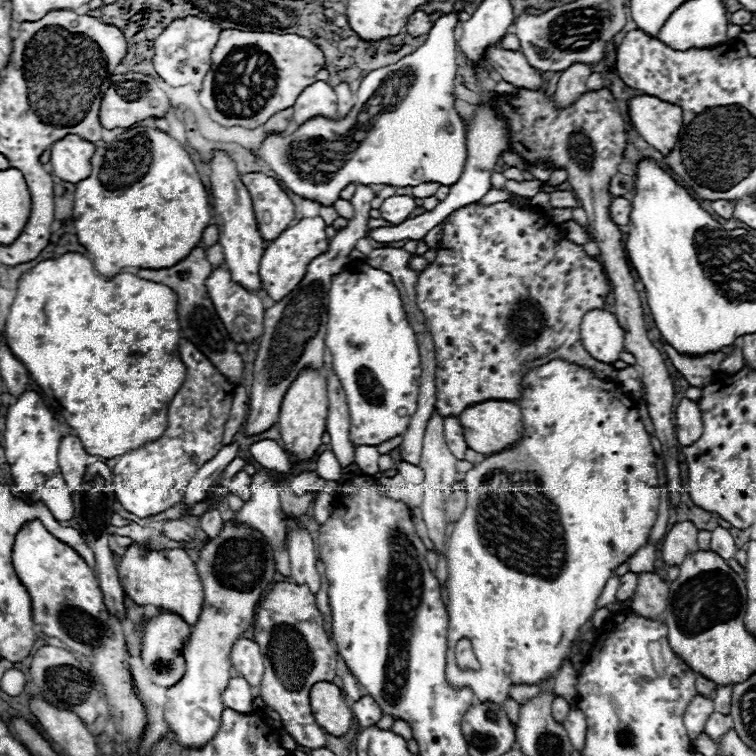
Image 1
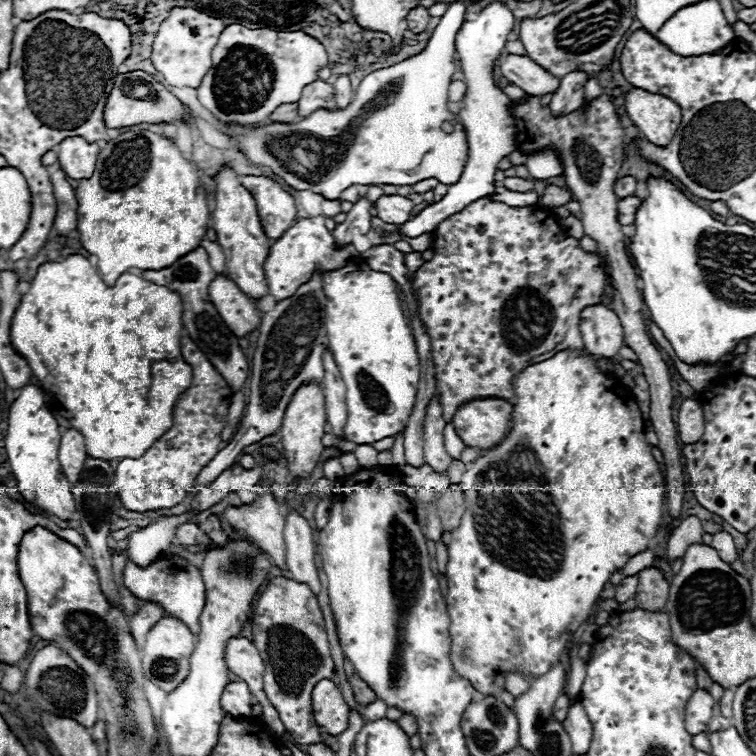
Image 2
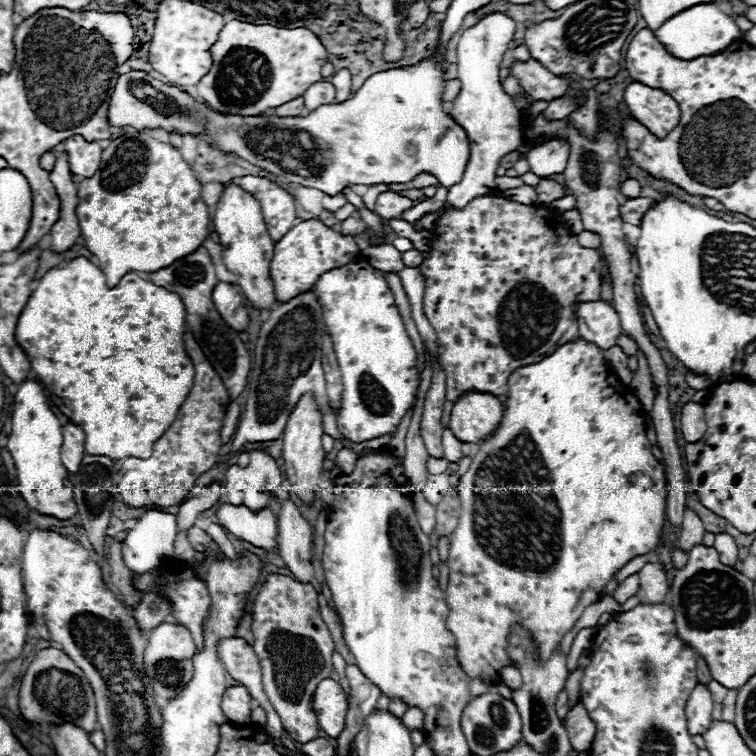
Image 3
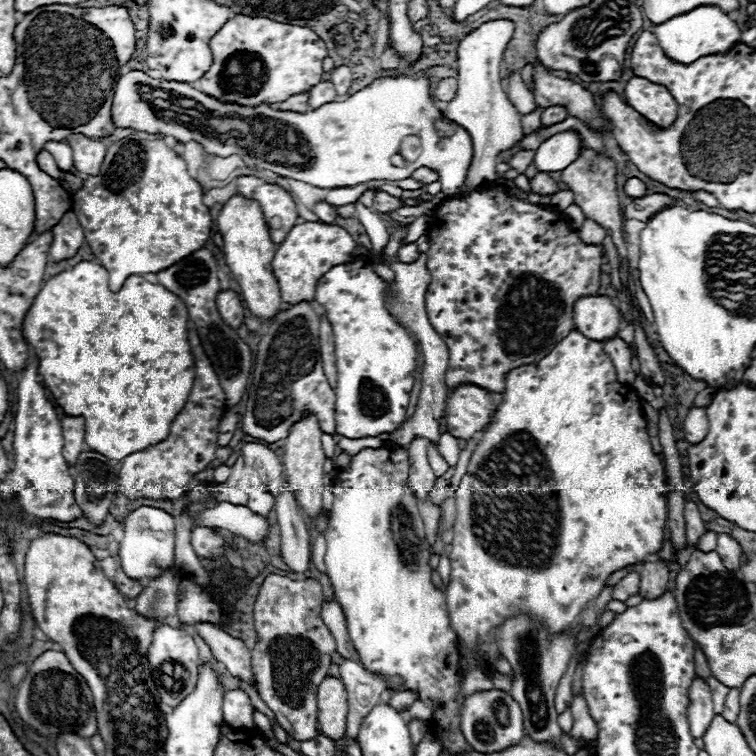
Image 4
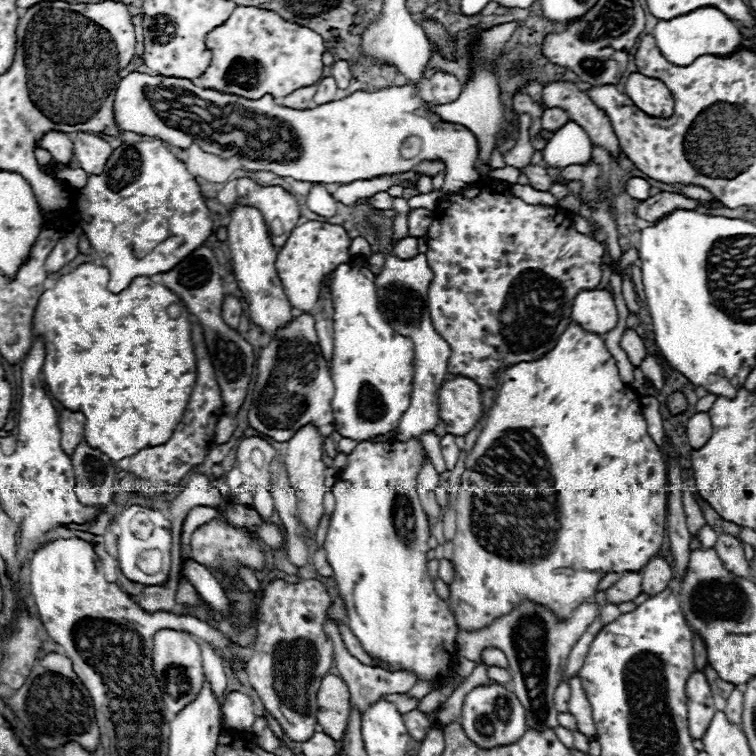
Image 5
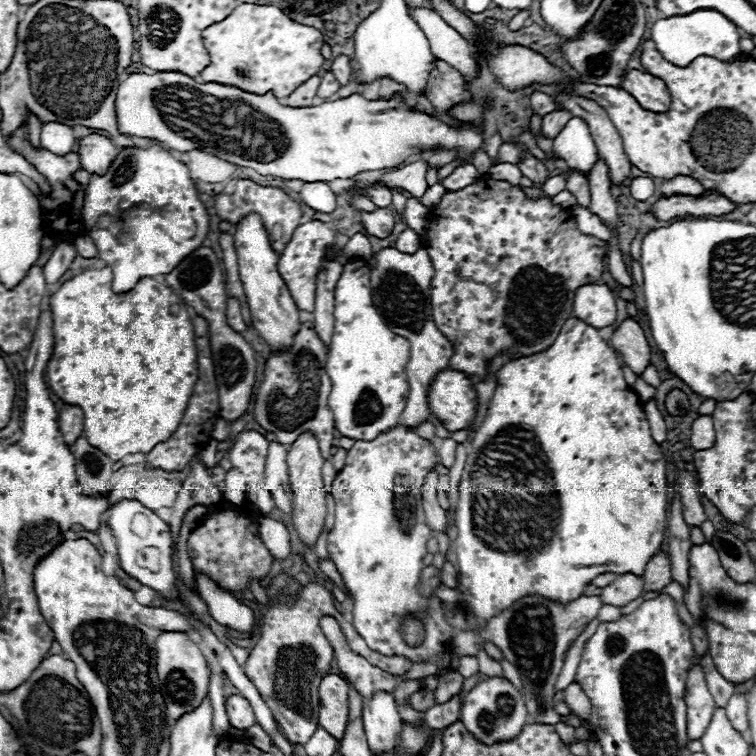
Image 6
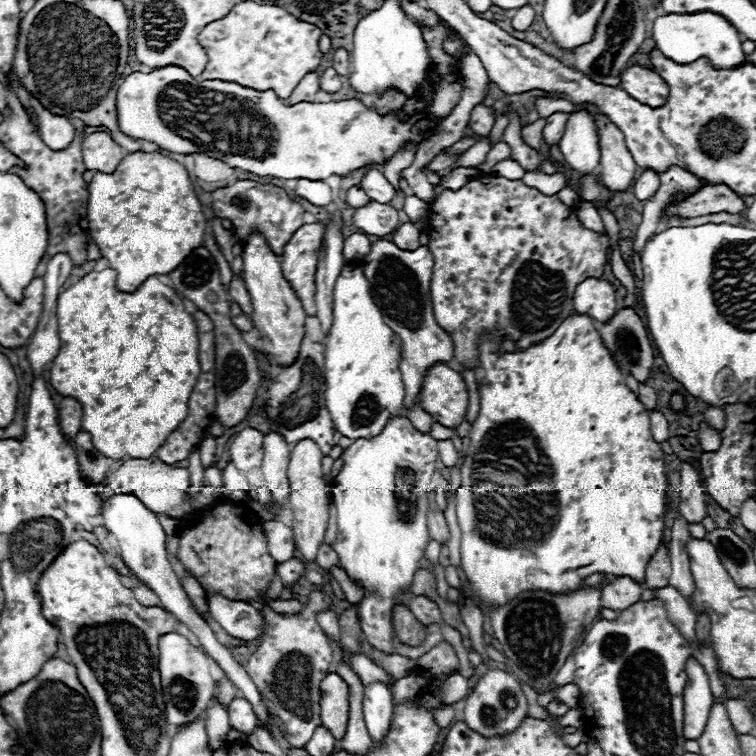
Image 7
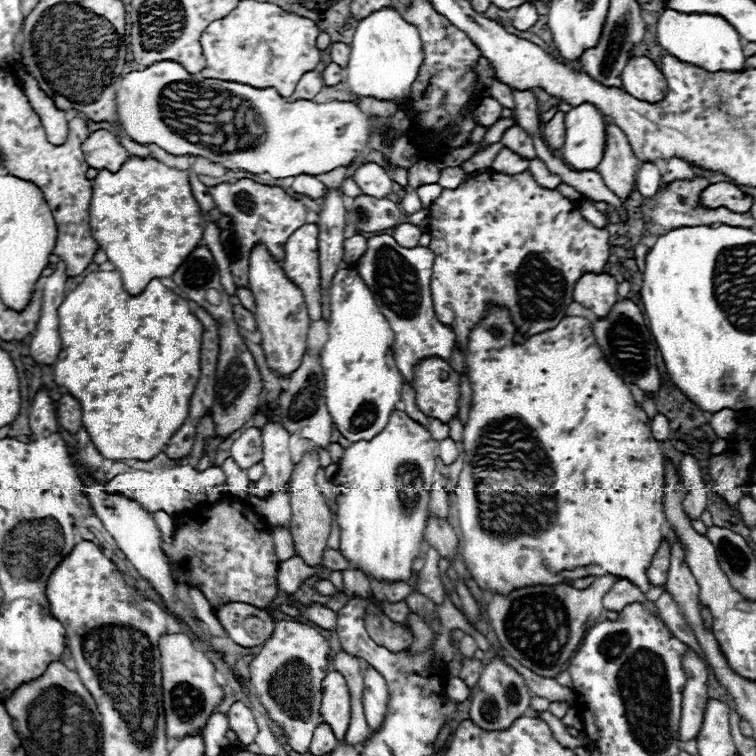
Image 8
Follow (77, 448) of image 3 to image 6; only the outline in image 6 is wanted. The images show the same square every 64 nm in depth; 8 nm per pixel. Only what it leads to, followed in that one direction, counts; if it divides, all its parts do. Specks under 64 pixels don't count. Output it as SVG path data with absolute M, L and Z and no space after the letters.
M64 404L60 408L60 416L58 416L58 424L60 424L60 432L62 438L68 446L72 446L76 442L76 438L82 434L82 420L84 420L84 412L80 406L72 406L72 404Z

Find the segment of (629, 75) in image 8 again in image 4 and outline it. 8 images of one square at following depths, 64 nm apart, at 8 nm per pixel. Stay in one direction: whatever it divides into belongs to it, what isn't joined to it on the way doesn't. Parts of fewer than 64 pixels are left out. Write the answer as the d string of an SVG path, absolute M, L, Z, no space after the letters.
M632 76L624 88L624 98L658 128L668 128L676 120L678 106L672 94L664 86L648 82L646 78Z

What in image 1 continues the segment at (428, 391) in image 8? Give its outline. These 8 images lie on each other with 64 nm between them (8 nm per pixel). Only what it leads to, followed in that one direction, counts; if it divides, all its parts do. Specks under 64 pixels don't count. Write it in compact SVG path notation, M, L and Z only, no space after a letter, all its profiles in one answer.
M488 400L468 406L462 414L458 414L460 424L464 426L464 440L468 446L480 454L496 454L510 444L518 442L522 436L522 414L520 406L508 400Z

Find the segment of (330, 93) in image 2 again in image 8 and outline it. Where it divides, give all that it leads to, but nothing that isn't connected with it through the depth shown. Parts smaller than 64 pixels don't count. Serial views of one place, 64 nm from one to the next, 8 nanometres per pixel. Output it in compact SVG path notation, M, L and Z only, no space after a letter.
M330 62L326 66L326 70L322 72L322 78L324 78L324 84L326 86L336 86L336 84L340 84L344 80L344 70L338 64Z

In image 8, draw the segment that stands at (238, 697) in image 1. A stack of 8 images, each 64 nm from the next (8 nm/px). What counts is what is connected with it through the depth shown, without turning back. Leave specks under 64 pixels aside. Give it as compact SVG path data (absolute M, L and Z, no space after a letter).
M236 702L228 712L228 722L230 722L230 730L236 732L236 736L242 744L254 742L254 738L258 734L258 724L248 706L244 706L242 702Z

